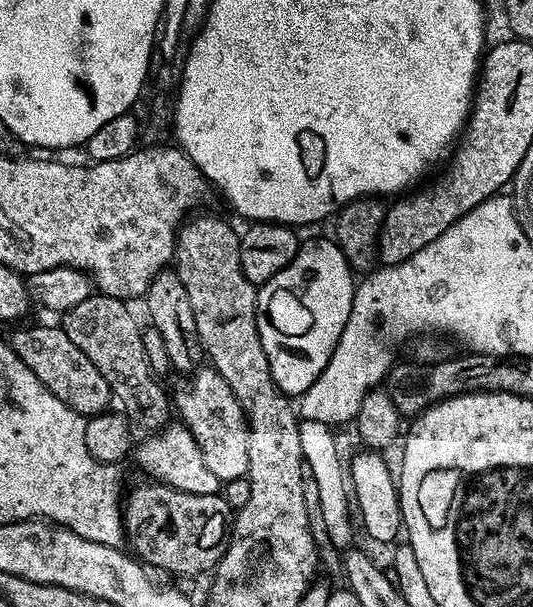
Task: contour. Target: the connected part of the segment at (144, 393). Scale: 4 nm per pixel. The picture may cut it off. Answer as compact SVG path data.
M93 293L86 301L78 301L74 309L63 312L62 326L66 337L94 361L94 369L106 377L106 385L124 408L123 414L144 433L155 433L161 427L168 426L170 416L170 395L164 392L159 378L153 375L147 363L147 355L142 345L142 327L136 324L132 311L123 299L115 299L109 295Z

